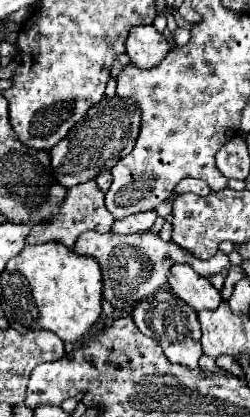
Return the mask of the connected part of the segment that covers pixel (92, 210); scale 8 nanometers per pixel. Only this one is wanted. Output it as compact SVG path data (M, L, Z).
M86 181L80 185L74 185L68 189L66 199L62 203L62 211L50 219L50 223L42 223L42 227L34 227L30 235L26 237L25 245L40 245L40 243L50 243L50 241L60 241L64 245L76 243L76 239L86 233L86 231L98 231L98 233L108 233L110 225L114 223L114 217L104 205L104 193L98 189L96 181Z

